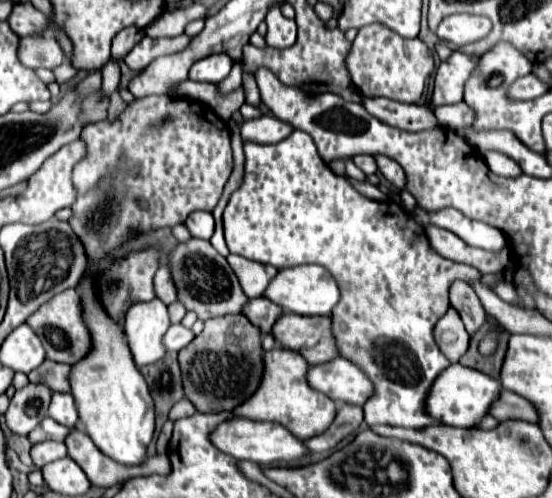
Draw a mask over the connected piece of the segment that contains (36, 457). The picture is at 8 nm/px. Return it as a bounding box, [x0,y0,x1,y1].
[30,442,68,468]

